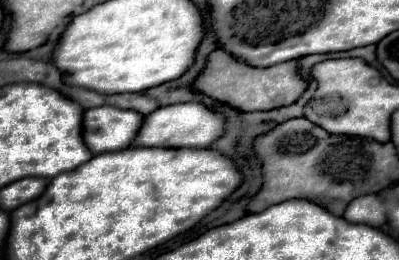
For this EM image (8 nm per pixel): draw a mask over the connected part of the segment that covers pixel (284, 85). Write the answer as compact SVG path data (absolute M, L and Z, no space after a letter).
M215 50L209 56L205 72L197 78L195 88L219 102L227 102L243 112L253 110L273 110L297 102L297 98L307 90L307 82L299 76L299 60L289 60L269 68L255 68L241 62L235 54L225 50Z

